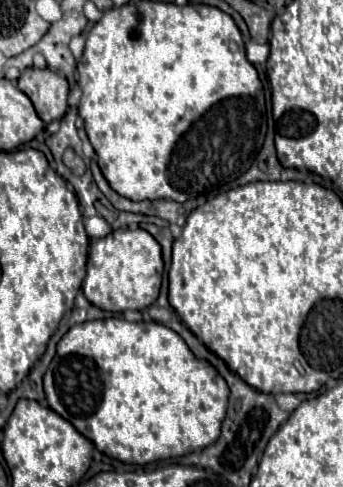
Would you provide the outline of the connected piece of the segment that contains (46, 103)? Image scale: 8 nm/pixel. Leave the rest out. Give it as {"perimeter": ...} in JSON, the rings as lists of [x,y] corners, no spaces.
{"perimeter":[[[29,67],[21,73],[17,87],[31,99],[39,119],[45,125],[65,117],[69,85],[63,75],[49,69]]]}

